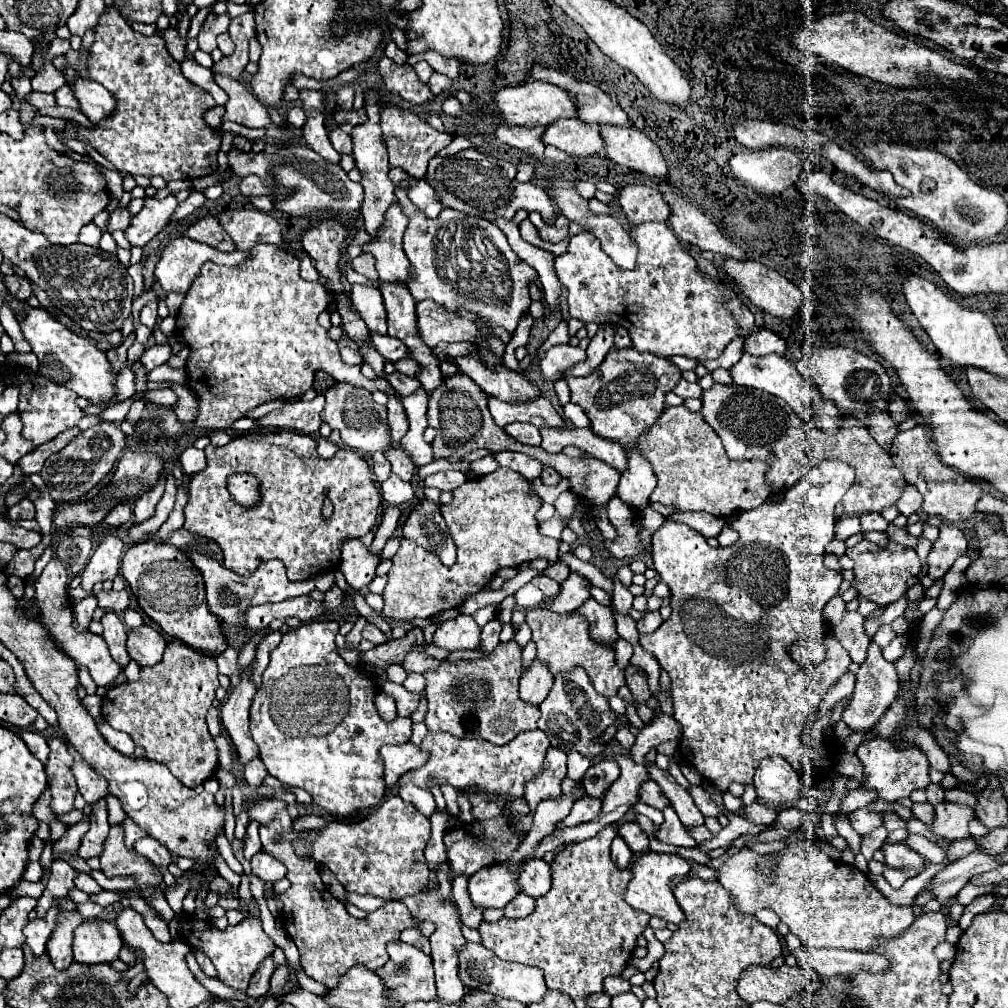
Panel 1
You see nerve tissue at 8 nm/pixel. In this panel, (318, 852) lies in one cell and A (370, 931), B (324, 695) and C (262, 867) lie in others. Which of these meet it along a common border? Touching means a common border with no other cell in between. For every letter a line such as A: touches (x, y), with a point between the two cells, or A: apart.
A: touches (305, 854)
B: touches (372, 808)
C: apart

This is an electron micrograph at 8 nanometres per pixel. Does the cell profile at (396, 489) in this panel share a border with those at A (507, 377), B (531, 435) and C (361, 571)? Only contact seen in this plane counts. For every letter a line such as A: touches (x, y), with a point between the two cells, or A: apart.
A: apart
B: apart
C: apart

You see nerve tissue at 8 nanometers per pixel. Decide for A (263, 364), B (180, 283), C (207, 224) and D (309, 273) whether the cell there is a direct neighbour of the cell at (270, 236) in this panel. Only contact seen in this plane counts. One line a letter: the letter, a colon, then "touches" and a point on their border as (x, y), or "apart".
A: touches (266, 242)
B: touches (242, 250)
C: touches (225, 231)
D: apart

